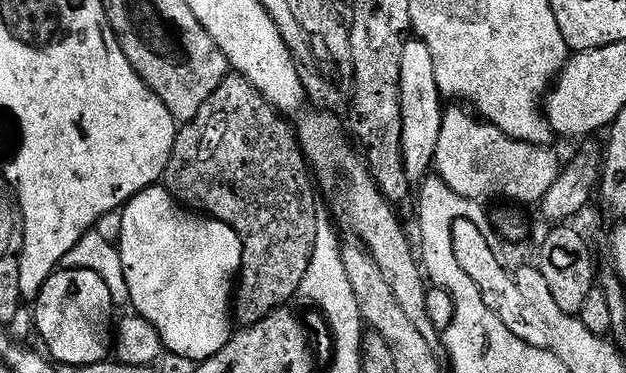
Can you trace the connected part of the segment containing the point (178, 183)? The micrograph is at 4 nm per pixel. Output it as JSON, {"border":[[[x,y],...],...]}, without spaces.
{"border":[[[236,72],[226,74],[207,104],[199,108],[199,116],[178,129],[163,185],[182,206],[227,224],[239,236],[243,256],[239,285],[235,290],[238,327],[259,324],[276,310],[288,307],[293,297],[298,297],[307,264],[311,264],[311,252],[315,252],[319,211],[313,182],[314,175],[301,152],[299,135],[290,119],[276,110],[257,91],[255,84]]]}

